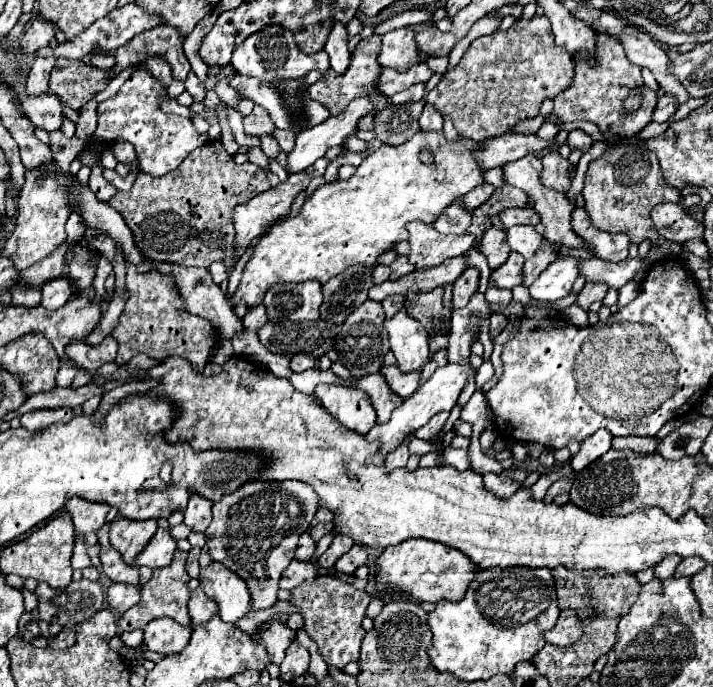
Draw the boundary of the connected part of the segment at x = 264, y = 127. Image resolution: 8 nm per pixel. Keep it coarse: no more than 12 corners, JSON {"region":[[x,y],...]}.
{"region":[[255,105],[243,117],[247,135],[261,137],[275,129],[267,111]]}

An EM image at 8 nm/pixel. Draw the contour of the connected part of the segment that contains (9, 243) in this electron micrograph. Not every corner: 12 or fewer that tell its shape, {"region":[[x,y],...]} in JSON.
{"region":[[47,169],[27,171],[3,257],[17,271],[67,239],[71,209]]}

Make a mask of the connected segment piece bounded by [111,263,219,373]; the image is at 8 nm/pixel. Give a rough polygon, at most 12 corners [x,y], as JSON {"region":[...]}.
{"region":[[127,263],[115,363],[179,355],[203,373],[219,333],[173,281]]}

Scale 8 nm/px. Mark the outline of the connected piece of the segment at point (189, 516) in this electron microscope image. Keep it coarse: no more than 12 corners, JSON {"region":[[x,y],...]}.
{"region":[[191,493],[185,525],[205,531],[211,523],[211,501]]}

